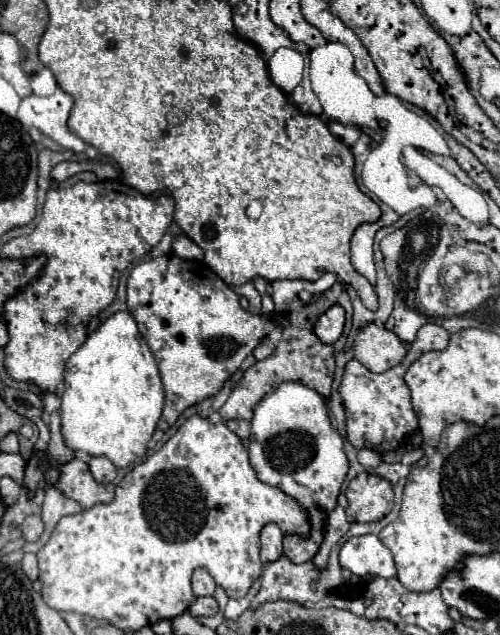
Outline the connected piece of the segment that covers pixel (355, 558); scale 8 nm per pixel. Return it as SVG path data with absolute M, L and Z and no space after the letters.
M376 535L350 537L340 549L340 565L358 577L396 577L392 553Z

